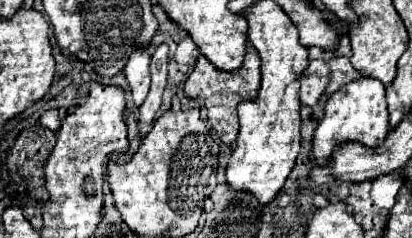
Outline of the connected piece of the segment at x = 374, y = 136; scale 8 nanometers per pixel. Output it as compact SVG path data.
M360 78L336 90L324 108L324 118L320 120L318 128L314 130L312 138L312 158L316 166L328 166L334 148L346 142L360 142L368 148L378 148L388 134L388 104L386 104L386 90L380 80L374 78Z

